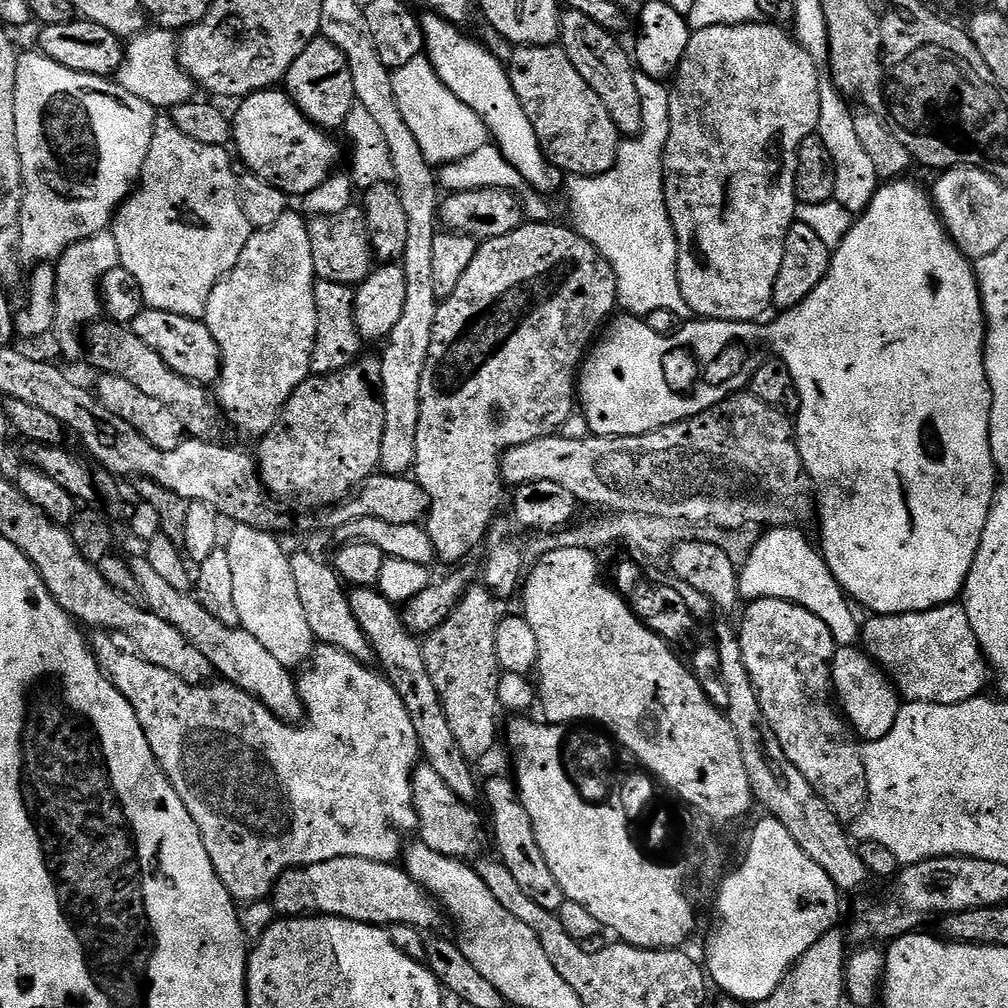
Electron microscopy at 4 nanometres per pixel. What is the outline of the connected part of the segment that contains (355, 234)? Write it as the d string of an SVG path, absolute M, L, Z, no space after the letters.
M353 206L338 214L311 217L308 233L310 254L314 254L314 270L319 279L358 286L372 272L374 257L363 207Z

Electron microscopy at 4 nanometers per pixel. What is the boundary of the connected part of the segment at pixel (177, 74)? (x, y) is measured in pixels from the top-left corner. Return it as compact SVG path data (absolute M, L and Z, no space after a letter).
M159 26L151 30L145 30L127 41L124 65L118 73L118 82L123 88L130 90L134 98L142 98L142 102L146 102L150 107L170 110L193 99L194 85L187 72L180 67L177 33Z

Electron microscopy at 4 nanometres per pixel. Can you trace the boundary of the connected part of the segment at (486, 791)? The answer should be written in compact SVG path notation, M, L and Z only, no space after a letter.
M492 776L482 788L482 796L488 799L488 808L492 811L492 824L496 827L496 844L504 848L502 860L515 872L518 882L525 886L531 884L546 884L548 887L548 908L558 910L564 904L562 886L558 886L542 849L538 847L538 838L534 838L534 826L530 822L530 814L526 814L526 806L522 806L522 798L515 783L504 776Z

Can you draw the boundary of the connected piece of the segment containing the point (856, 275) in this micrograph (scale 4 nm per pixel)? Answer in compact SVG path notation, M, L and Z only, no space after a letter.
M901 178L895 182L881 183L870 206L866 206L866 210L853 219L852 228L834 249L832 265L826 270L826 278L814 286L814 294L810 294L810 298L798 306L783 309L777 320L769 322L768 329L763 328L763 323L747 320L734 322L692 318L672 335L663 336L650 330L648 323L641 317L620 314L591 345L578 373L578 408L589 424L591 435L637 436L688 420L691 416L702 414L710 406L737 395L741 391L740 363L747 358L748 348L760 348L765 340L772 347L771 355L779 358L790 374L794 374L796 389L800 391L800 411L794 420L794 431L802 462L812 479L814 500L818 505L820 536L824 539L823 558L845 593L857 605L860 603L862 607L869 608L869 613L877 616L925 612L953 603L963 593L970 566L974 566L974 558L982 542L982 530L986 530L986 518L992 509L998 483L998 469L990 446L992 391L984 361L986 329L976 269L973 261L965 256L945 230L931 195L925 189L923 192L918 185L907 184L906 181Z

